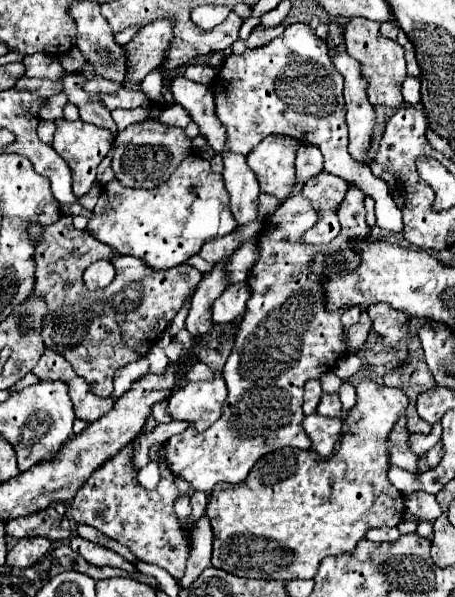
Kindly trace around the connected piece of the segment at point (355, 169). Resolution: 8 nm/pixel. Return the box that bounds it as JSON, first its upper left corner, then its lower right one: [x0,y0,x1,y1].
[212,23,402,231]

